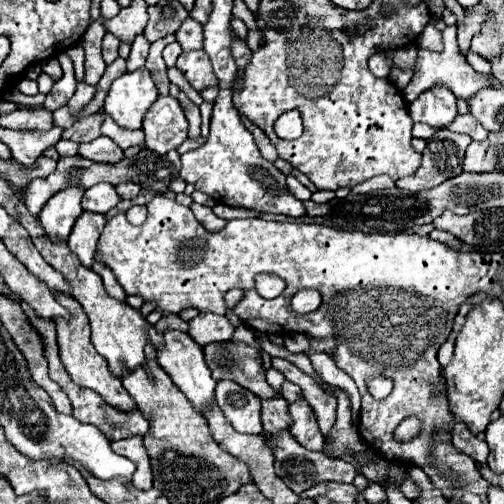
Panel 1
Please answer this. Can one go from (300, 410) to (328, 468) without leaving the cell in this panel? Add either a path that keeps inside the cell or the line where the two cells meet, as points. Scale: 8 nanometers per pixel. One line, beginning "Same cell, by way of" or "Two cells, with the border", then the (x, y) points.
Two cells, with the border (290, 431), (295, 440), (305, 448), (312, 451), (324, 451)

